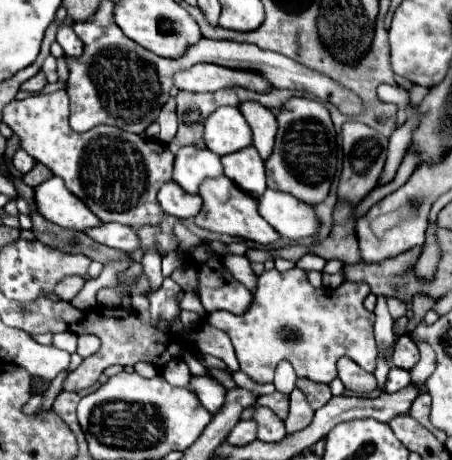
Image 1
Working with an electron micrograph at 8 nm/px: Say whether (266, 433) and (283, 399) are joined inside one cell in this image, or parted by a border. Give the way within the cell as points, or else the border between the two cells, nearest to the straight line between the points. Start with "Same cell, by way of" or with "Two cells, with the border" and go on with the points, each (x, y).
Two cells, with the border (257, 403), (259, 406), (270, 408), (284, 421)

